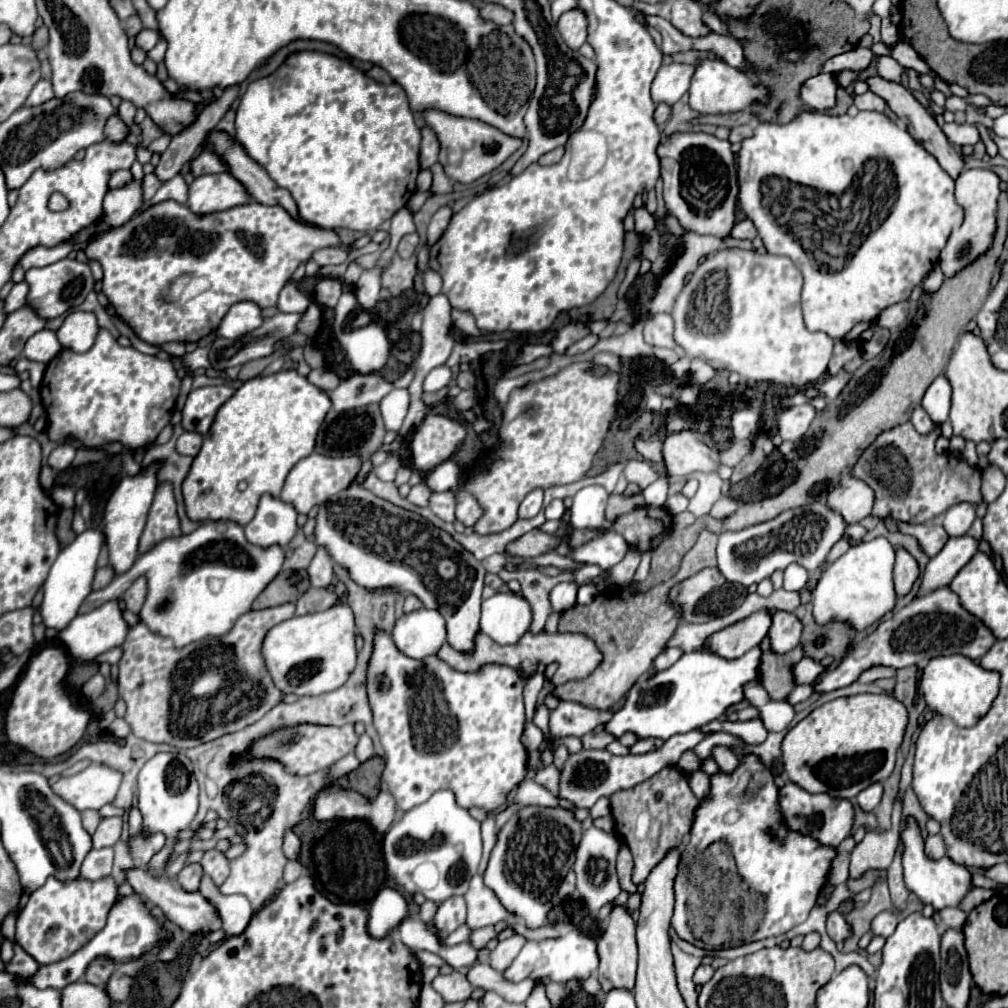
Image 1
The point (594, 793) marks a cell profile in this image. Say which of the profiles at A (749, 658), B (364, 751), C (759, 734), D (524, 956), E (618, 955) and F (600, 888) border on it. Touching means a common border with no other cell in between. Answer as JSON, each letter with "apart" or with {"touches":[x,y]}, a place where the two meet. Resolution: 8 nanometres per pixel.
{"A":{"touches":[682,733]},"B":"apart","C":{"touches":[706,731]},"D":"apart","E":"apart","F":"apart"}

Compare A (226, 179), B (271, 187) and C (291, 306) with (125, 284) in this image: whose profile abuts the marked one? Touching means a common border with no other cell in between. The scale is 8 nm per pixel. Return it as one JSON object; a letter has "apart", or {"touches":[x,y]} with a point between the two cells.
{"A":{"touches":[215,211]},"B":{"touches":[278,206]},"C":{"touches":[280,291]}}

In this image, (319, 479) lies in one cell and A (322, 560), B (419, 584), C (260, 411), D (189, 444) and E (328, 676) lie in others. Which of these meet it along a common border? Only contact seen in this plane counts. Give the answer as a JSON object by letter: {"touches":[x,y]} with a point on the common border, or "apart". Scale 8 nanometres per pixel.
{"A":"apart","B":{"touches":[332,496]},"C":{"touches":[290,471]},"D":"apart","E":"apart"}

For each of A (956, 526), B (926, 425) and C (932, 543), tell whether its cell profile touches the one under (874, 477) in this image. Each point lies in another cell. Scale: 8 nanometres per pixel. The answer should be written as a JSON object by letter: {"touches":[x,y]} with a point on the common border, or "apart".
{"A":{"touches":[956,504]},"B":{"touches":[921,432]},"C":{"touches":[916,523]}}

